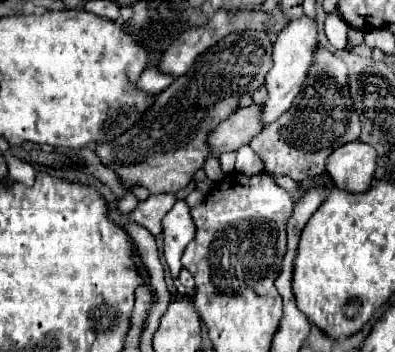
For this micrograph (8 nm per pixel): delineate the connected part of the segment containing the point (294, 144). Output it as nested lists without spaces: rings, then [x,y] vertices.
[[[318,48],[308,78],[302,84],[302,92],[294,98],[292,108],[284,112],[274,124],[268,124],[250,148],[264,162],[264,170],[274,176],[290,176],[296,182],[310,182],[324,172],[326,158],[346,142],[354,142],[360,136],[360,118],[348,94],[348,70],[346,64],[332,52]]]

